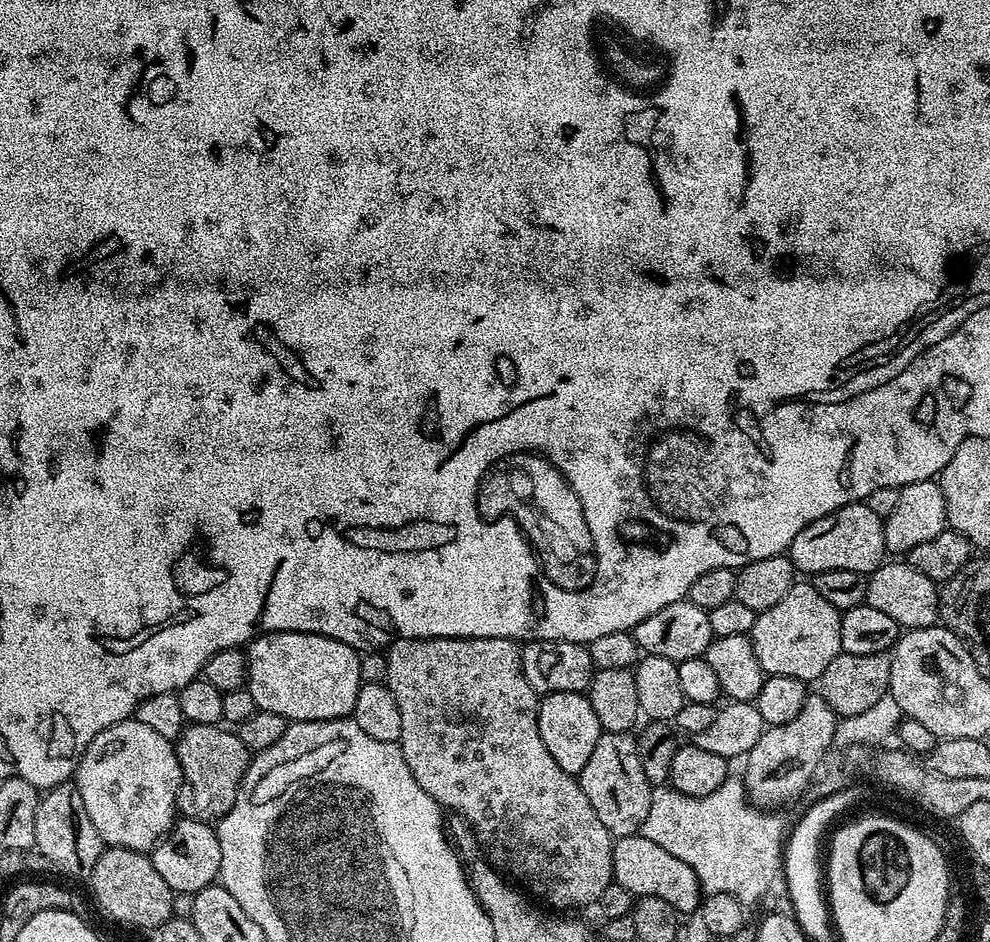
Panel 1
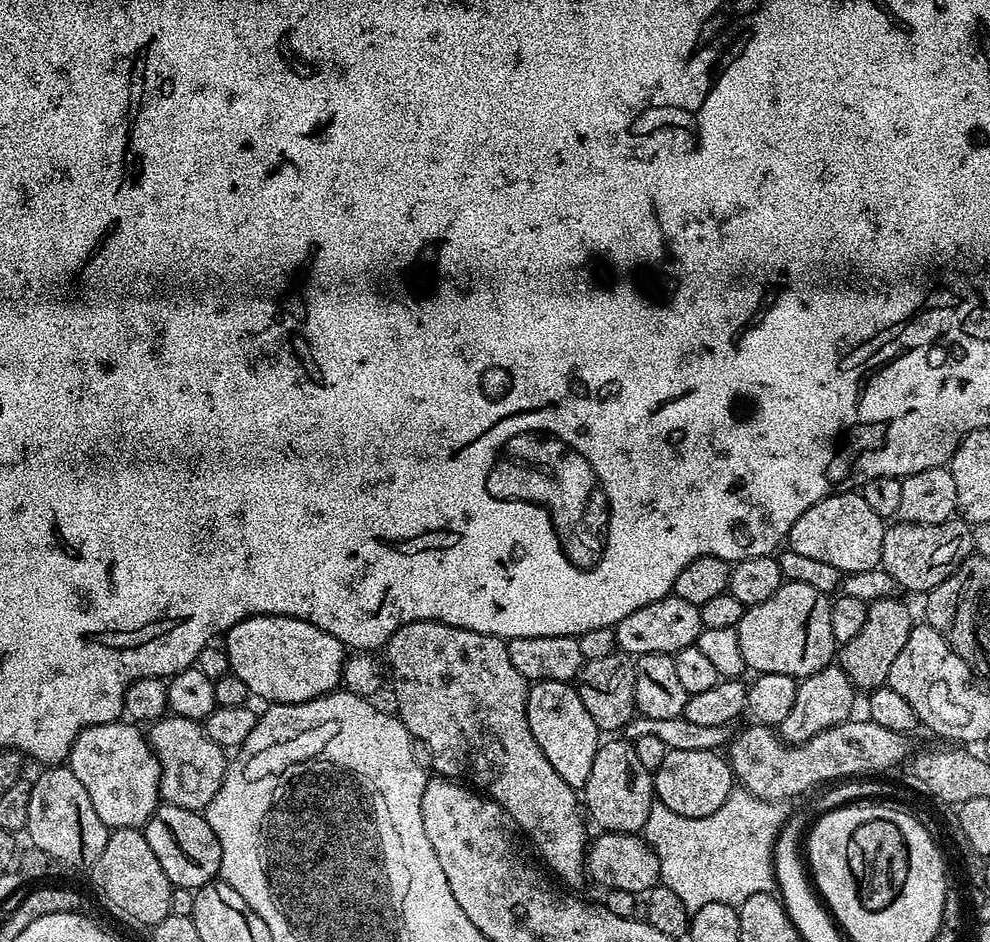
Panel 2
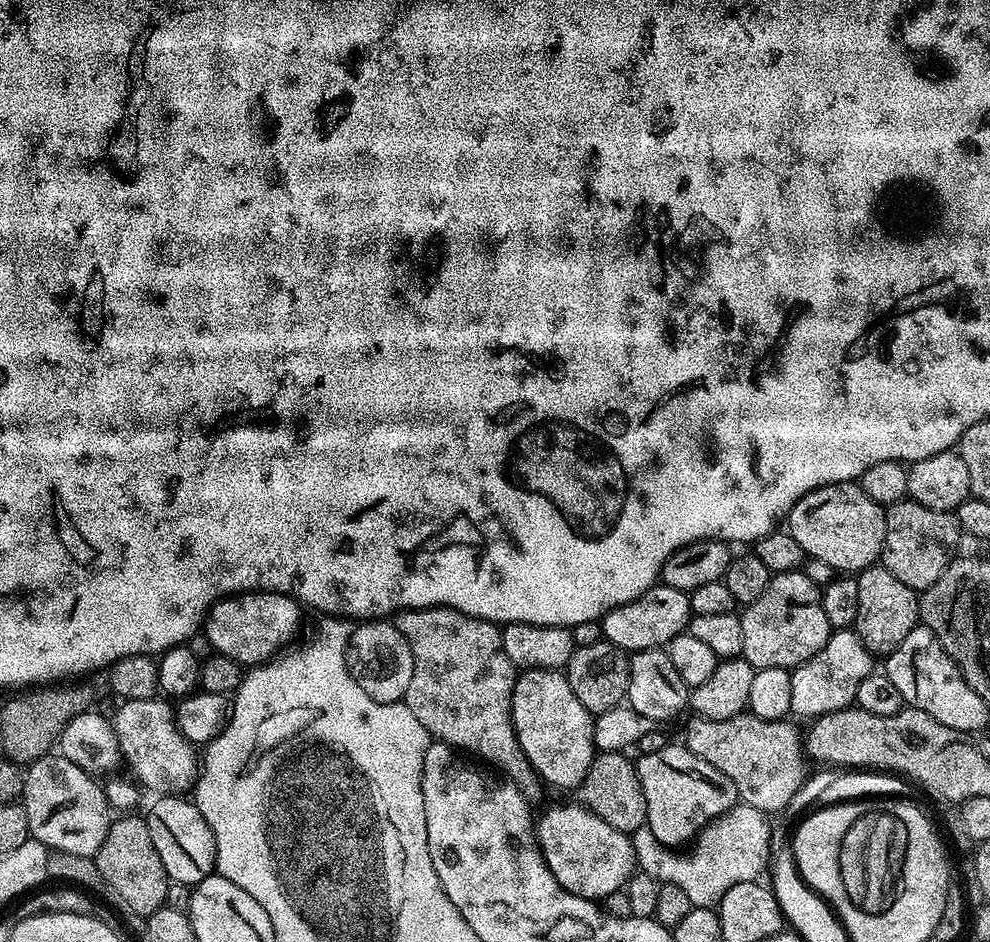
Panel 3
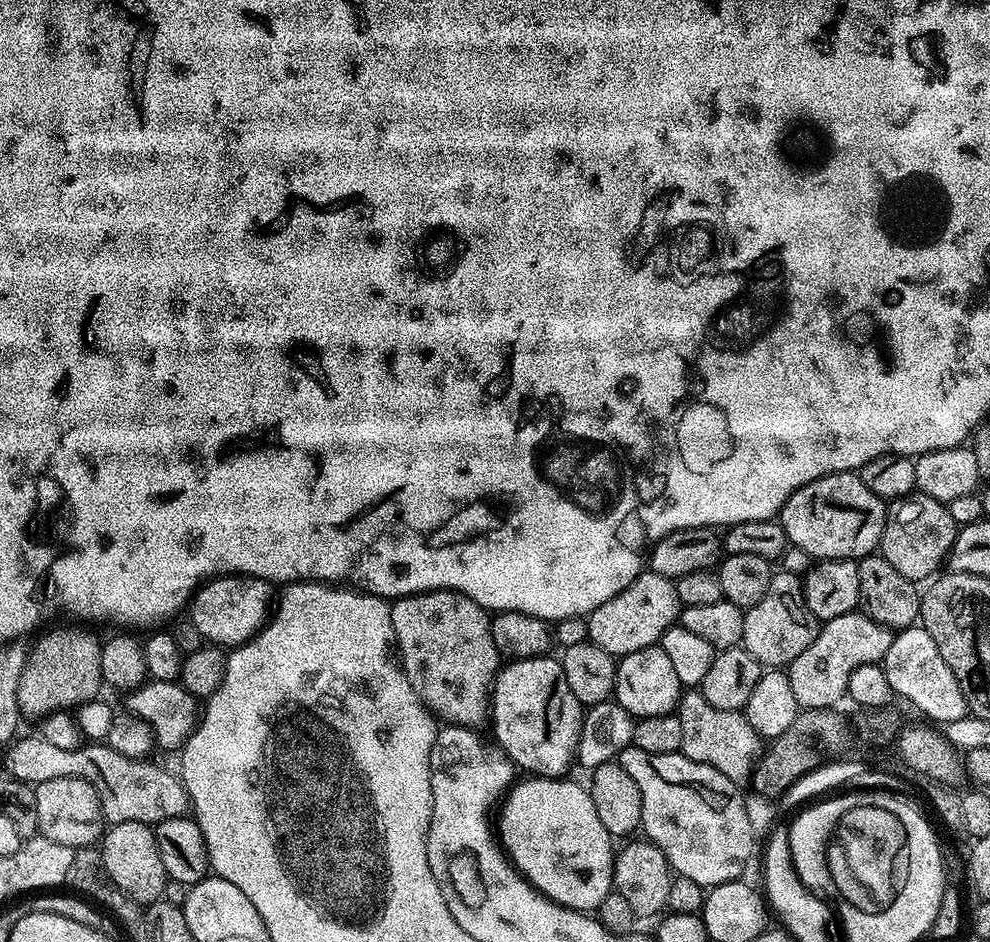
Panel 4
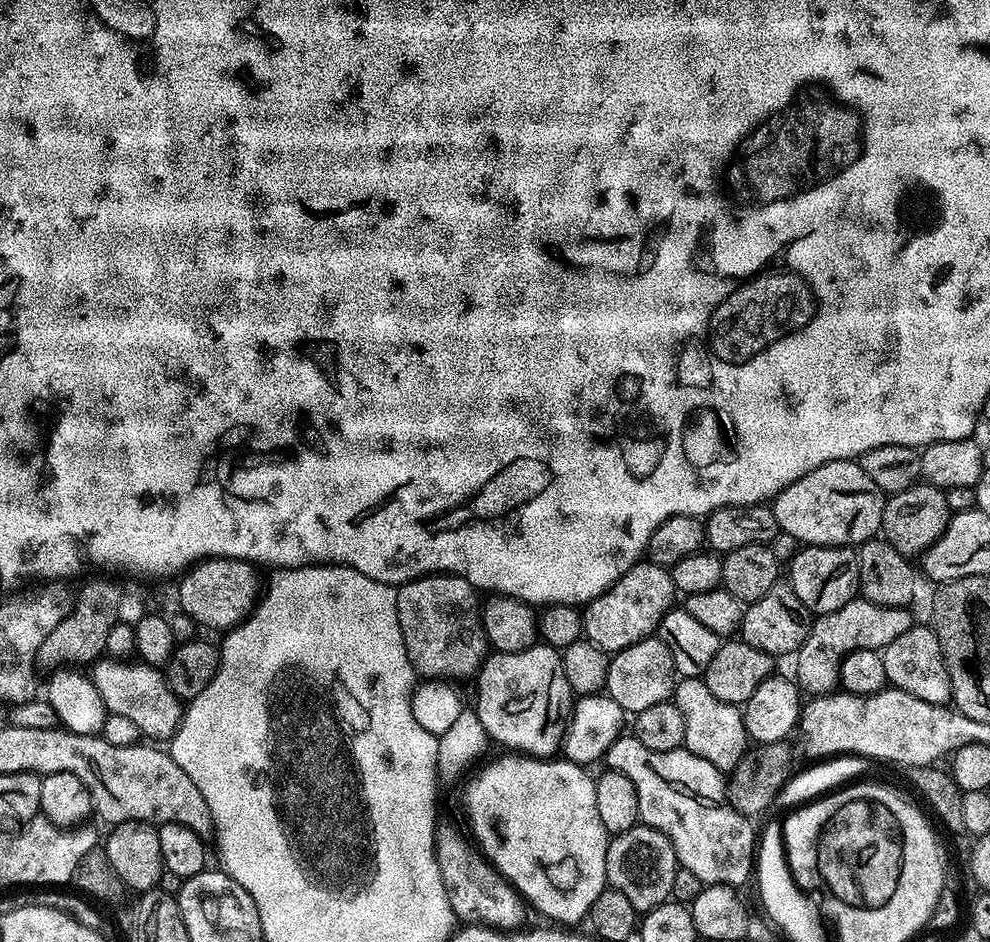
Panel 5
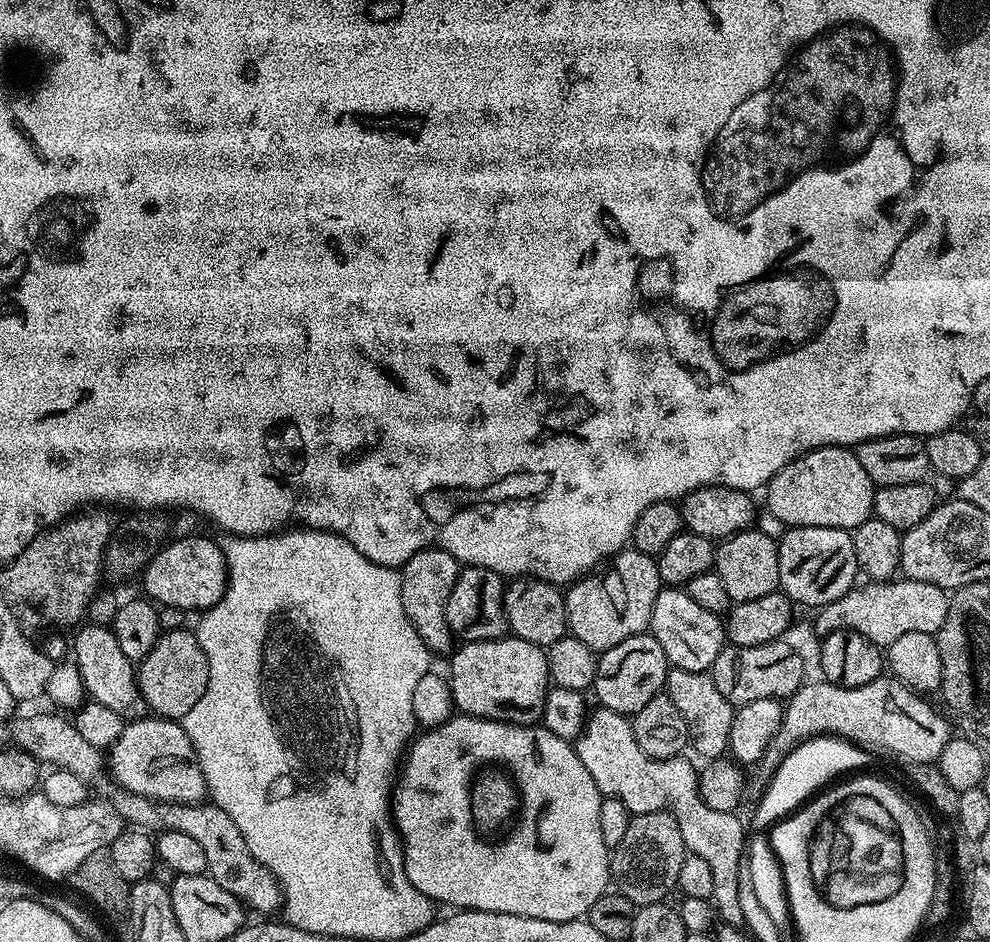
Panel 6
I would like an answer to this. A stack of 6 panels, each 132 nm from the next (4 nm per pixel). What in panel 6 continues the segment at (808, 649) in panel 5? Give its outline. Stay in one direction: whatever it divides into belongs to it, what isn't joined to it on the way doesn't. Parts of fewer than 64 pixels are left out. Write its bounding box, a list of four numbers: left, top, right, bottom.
[815,578,949,646]

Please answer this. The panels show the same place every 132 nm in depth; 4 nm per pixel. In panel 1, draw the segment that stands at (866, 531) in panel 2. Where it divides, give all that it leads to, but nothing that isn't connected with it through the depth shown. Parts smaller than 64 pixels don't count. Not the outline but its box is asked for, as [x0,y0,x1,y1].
[786,503,886,574]

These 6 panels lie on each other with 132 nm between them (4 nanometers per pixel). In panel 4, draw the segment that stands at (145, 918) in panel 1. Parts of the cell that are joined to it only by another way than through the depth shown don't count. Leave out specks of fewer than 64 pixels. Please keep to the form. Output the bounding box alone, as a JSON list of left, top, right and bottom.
[102,822,169,906]

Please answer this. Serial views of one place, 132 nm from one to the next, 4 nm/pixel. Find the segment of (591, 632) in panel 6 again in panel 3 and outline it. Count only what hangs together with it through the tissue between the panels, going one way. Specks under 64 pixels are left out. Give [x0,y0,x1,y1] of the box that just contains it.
[602,582,693,652]

